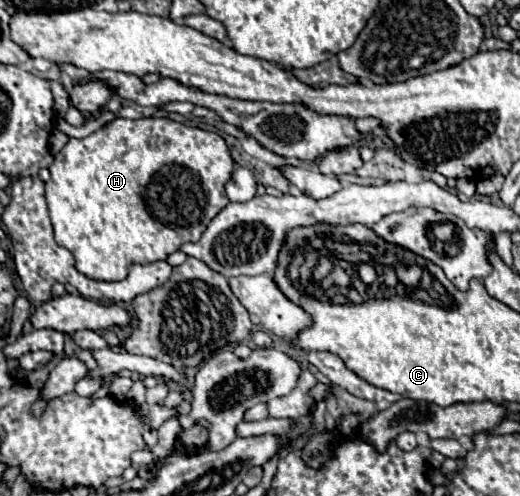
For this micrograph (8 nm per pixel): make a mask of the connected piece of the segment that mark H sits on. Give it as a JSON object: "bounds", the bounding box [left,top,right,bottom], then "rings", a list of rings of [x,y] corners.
{"bounds":[46,117,234,281],"rings":[[[142,117],[142,119],[114,119],[106,127],[98,129],[96,133],[84,137],[84,139],[70,139],[64,149],[54,157],[54,163],[50,165],[50,181],[46,183],[46,201],[48,201],[48,211],[54,227],[54,237],[56,243],[66,247],[74,259],[76,259],[76,269],[84,273],[86,277],[94,281],[122,281],[128,277],[130,265],[134,263],[154,263],[166,259],[170,253],[178,251],[182,243],[186,241],[198,241],[208,227],[208,223],[228,205],[228,197],[224,193],[224,183],[230,179],[230,173],[234,171],[234,161],[230,157],[230,151],[224,143],[224,139],[216,133],[202,131],[196,127],[186,127],[182,123],[170,121],[170,119],[152,119],[152,117]]]}

